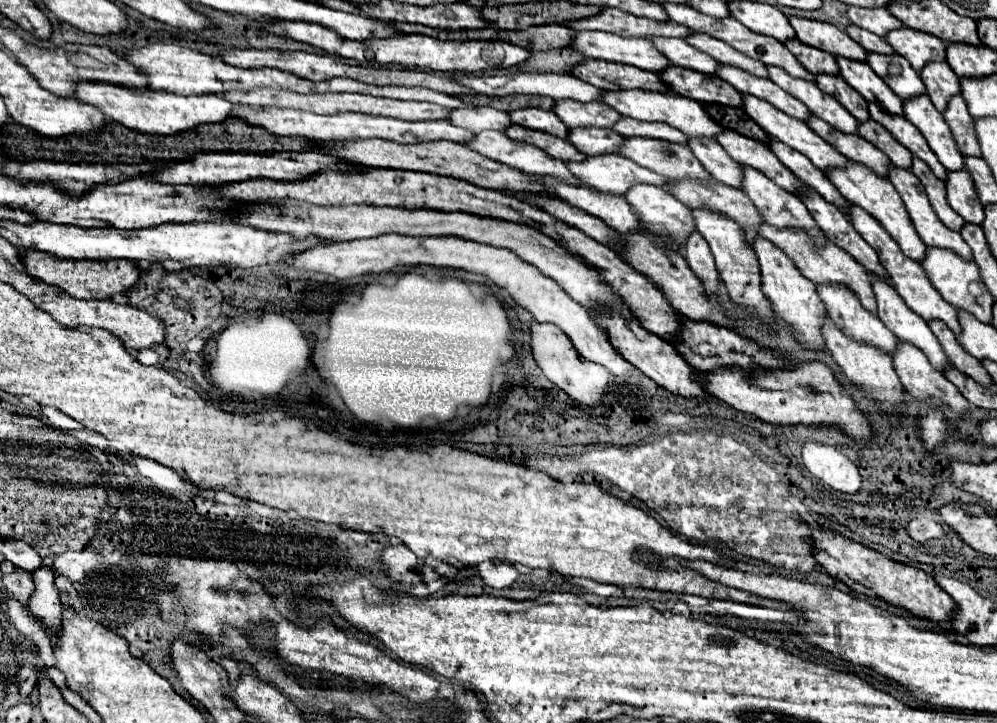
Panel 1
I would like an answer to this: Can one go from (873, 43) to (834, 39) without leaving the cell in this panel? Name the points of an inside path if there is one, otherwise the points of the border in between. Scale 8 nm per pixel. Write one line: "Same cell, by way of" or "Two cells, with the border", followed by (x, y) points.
Two cells, with the border (846, 31), (854, 39), (854, 42), (858, 42), (858, 44), (860, 46), (863, 46), (869, 53)

